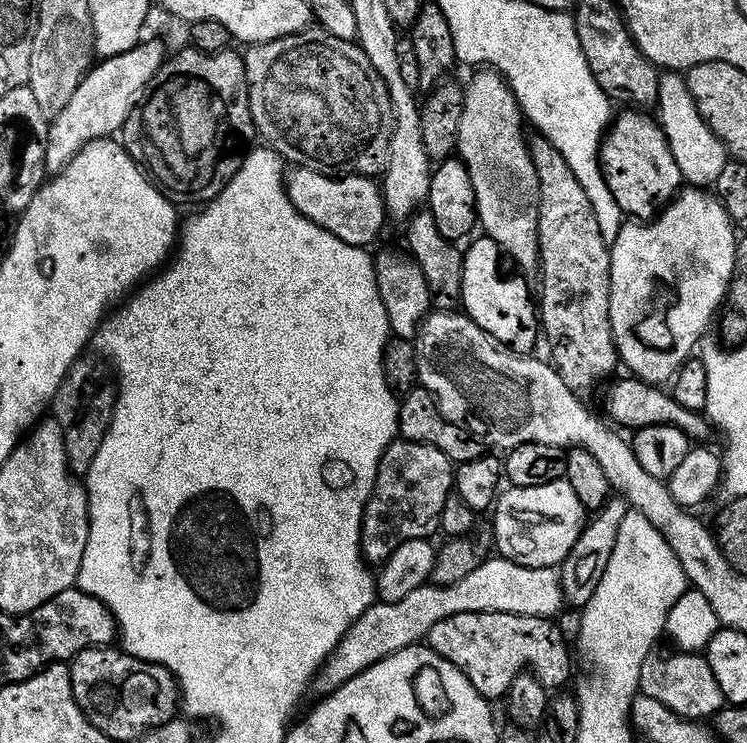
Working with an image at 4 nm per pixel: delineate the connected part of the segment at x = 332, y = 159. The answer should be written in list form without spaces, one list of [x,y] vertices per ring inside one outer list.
[[[309,26],[302,32],[295,32],[282,38],[274,38],[265,44],[251,45],[247,51],[243,53],[243,58],[246,66],[250,114],[252,115],[255,131],[257,133],[261,132],[268,139],[265,140],[267,147],[276,151],[289,165],[312,168],[315,172],[325,174],[363,174],[375,177],[383,169],[388,150],[388,136],[392,133],[390,100],[382,78],[378,78],[374,66],[370,66],[370,58],[366,58],[366,54],[360,49],[360,45],[355,40],[334,38],[330,33],[321,30],[319,27]]]

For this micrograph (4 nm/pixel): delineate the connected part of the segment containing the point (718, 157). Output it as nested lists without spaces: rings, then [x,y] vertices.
[[[666,70],[660,74],[659,98],[656,103],[656,118],[666,134],[667,145],[678,163],[681,179],[691,187],[708,188],[715,185],[722,168],[728,161],[724,144],[698,114],[696,103],[689,92],[687,79],[677,71]]]

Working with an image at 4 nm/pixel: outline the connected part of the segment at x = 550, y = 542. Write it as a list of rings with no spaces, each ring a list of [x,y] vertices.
[[[563,478],[542,486],[505,487],[495,501],[492,514],[492,532],[498,539],[528,540],[523,559],[531,568],[551,568],[563,564],[586,520],[586,509],[578,502],[578,494],[570,490],[570,482]]]

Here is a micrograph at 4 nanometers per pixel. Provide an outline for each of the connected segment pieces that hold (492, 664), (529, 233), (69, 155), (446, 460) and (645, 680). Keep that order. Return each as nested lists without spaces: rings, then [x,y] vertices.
[[[467,612],[466,614],[450,614],[450,618],[442,618],[442,622],[434,622],[426,637],[427,647],[436,652],[443,660],[450,662],[466,678],[470,678],[470,686],[478,690],[489,702],[507,697],[508,690],[520,672],[528,669],[548,690],[556,690],[559,684],[568,680],[572,672],[572,658],[568,654],[568,644],[560,633],[560,628],[546,616],[519,616],[505,612]]]
[[[486,66],[475,69],[475,72],[470,80],[463,87],[463,102],[461,108],[461,114],[458,122],[458,128],[456,132],[456,154],[463,165],[467,168],[467,172],[470,176],[472,182],[472,188],[475,194],[475,204],[476,204],[476,217],[481,228],[481,231],[491,237],[493,241],[501,248],[503,253],[508,254],[516,262],[517,266],[521,268],[519,271],[521,275],[530,280],[539,273],[539,260],[540,260],[540,251],[538,250],[537,242],[537,190],[538,190],[538,178],[537,171],[534,170],[533,160],[528,155],[528,145],[527,137],[524,136],[524,119],[523,119],[523,109],[520,107],[520,104],[516,100],[516,96],[512,92],[512,88],[509,87],[507,81],[504,77],[496,70],[490,69]]]
[[[144,38],[125,53],[114,54],[93,63],[81,78],[70,102],[66,103],[47,129],[45,169],[52,174],[58,173],[65,164],[71,162],[78,150],[82,150],[84,144],[119,133],[142,98],[150,78],[154,78],[165,59],[163,42]]]
[[[403,438],[393,440],[382,454],[372,492],[366,499],[372,506],[396,506],[400,510],[380,510],[380,518],[376,518],[380,520],[380,526],[372,534],[372,556],[367,563],[379,566],[394,554],[398,546],[402,546],[402,542],[431,537],[431,532],[439,529],[442,506],[446,506],[446,498],[453,492],[454,461],[445,452],[422,442]]]
[[[683,650],[671,651],[657,651],[648,656],[646,662],[642,662],[640,692],[657,699],[674,714],[690,721],[703,721],[703,716],[715,717],[725,707],[726,701],[722,690],[718,690],[718,678],[714,678],[714,670],[710,670],[707,655]]]

